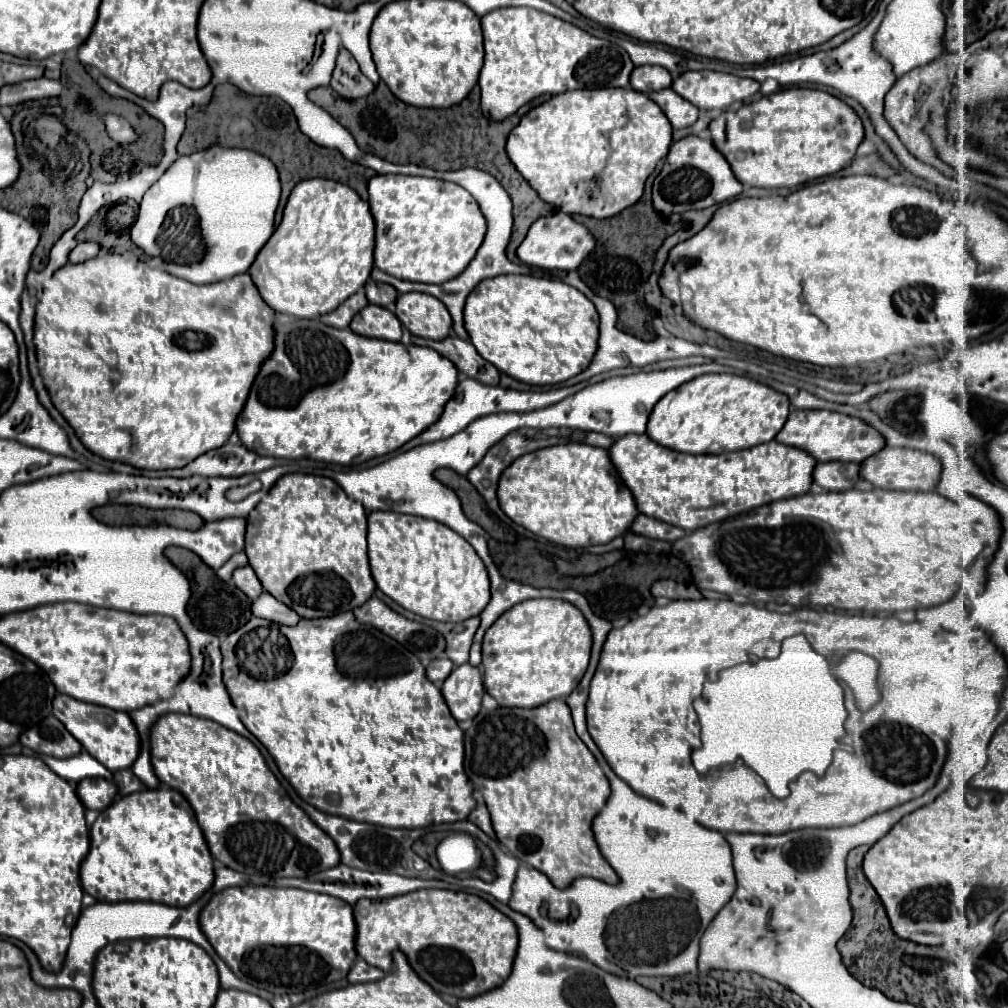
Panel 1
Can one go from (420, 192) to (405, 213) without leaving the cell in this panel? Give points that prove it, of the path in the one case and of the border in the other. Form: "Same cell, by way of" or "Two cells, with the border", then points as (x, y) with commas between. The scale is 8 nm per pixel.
Same cell, by way of (401, 206)

